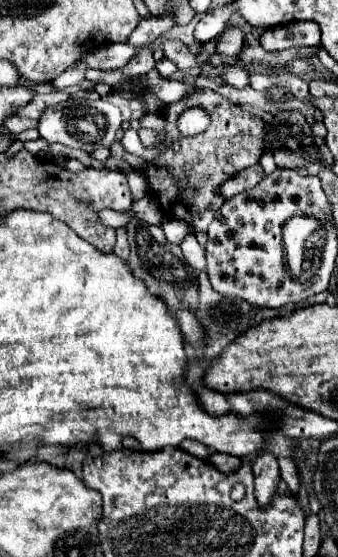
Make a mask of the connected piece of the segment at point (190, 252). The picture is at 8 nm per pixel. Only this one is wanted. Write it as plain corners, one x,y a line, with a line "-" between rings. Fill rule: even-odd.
189,234
181,242
181,250
183,250
185,260
189,262
189,266
193,266
195,270
205,270
205,266
207,266
207,262
205,262
205,248
199,246
199,242
195,240
195,234

